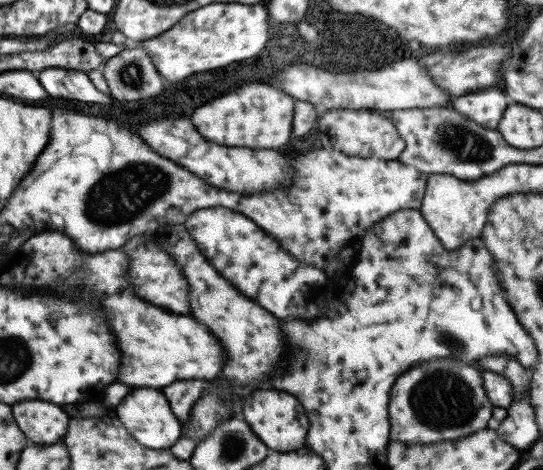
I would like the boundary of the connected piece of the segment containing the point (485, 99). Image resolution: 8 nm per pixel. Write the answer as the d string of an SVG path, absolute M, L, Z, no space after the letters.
M488 88L454 97L449 105L476 124L494 130L506 108L506 98L500 90Z

